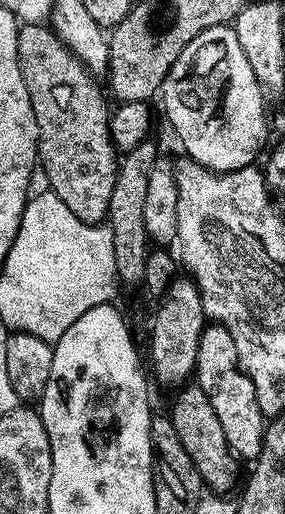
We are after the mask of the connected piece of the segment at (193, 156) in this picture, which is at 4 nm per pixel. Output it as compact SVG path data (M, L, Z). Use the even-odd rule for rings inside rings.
M225 24L205 29L196 38L196 47L189 50L188 57L191 57L190 65L194 68L194 74L188 74L186 81L170 79L164 85L166 117L186 148L185 156L214 173L231 173L243 169L245 165L254 165L258 148L266 141L266 105L262 102L264 87L257 81L233 28Z

